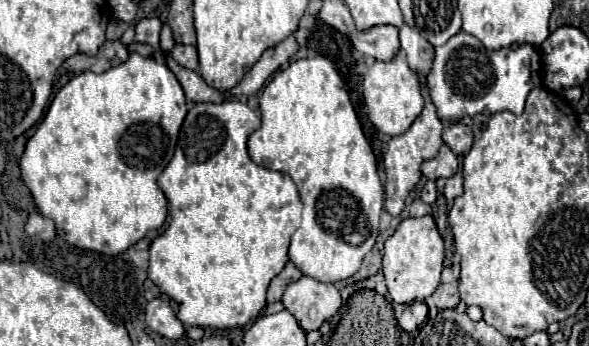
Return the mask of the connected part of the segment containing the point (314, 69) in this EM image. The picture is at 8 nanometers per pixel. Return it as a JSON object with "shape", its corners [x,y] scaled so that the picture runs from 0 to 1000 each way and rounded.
{"shape":[[[555,165],[504,171],[491,194],[467,211],[440,280],[443,367],[426,384],[419,431],[426,460],[453,488],[487,500],[511,564],[518,616],[511,656],[497,673],[491,749],[514,783],[514,795],[538,812],[569,818],[593,806],[613,772],[616,743],[630,725],[643,679],[643,621],[652,595],[652,540],[643,517],[640,465],[628,408],[586,257],[586,240]]]}

